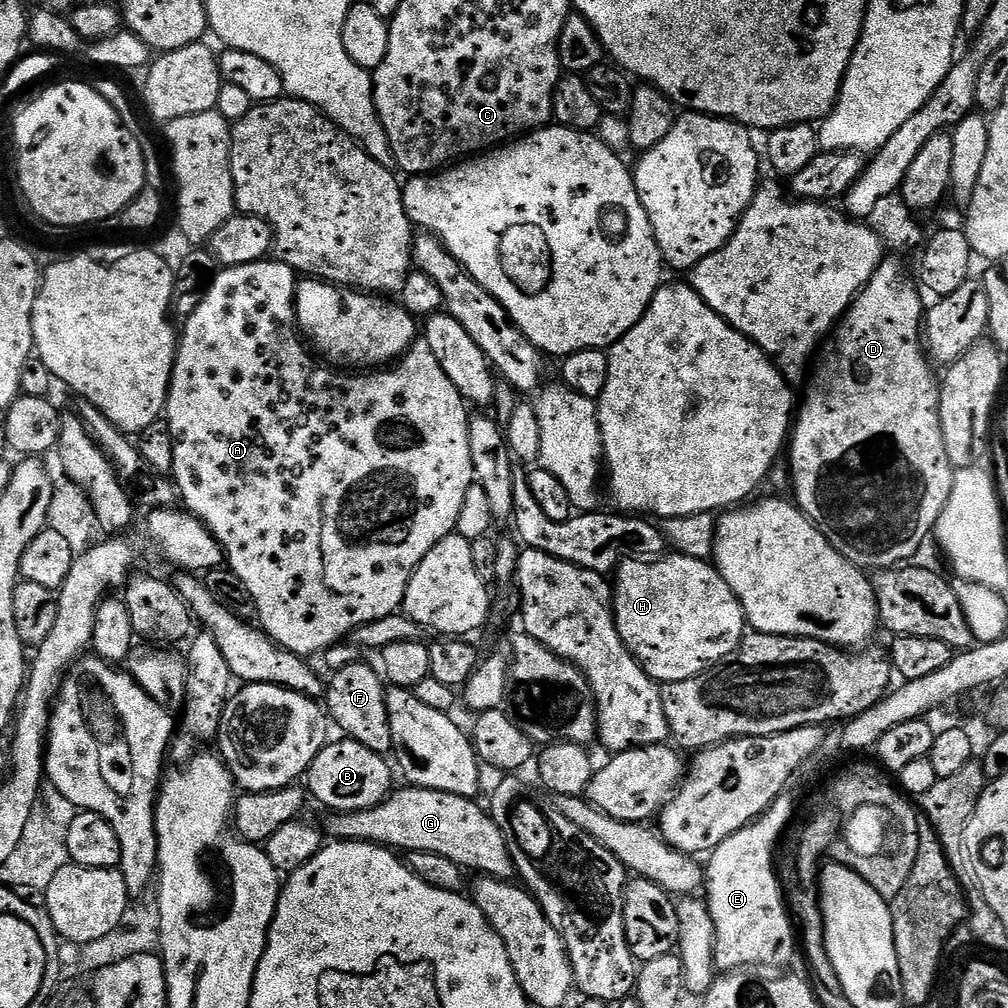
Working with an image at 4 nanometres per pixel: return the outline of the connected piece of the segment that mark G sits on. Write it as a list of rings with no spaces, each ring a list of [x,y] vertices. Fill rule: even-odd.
[[[397,787],[378,806],[333,815],[327,831],[332,831],[333,837],[342,840],[381,844],[383,848],[399,850],[404,854],[418,850],[442,854],[442,858],[450,858],[450,862],[461,868],[473,868],[480,872],[476,874],[483,874],[488,878],[511,881],[516,876],[516,868],[512,865],[510,850],[506,846],[502,830],[485,809],[483,812],[476,805],[475,799],[438,790],[403,787]]]

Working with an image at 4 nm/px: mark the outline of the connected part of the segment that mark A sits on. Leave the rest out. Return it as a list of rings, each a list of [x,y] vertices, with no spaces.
[[[275,258],[224,268],[211,277],[201,304],[183,321],[184,328],[182,324],[178,336],[176,361],[168,387],[166,423],[174,442],[174,466],[170,476],[179,499],[184,499],[183,507],[197,516],[222,546],[227,567],[232,567],[233,574],[248,591],[260,615],[258,624],[262,631],[286,650],[313,658],[334,647],[343,636],[351,637],[362,625],[401,611],[408,583],[422,558],[426,558],[442,538],[455,533],[462,501],[466,499],[466,490],[470,490],[474,477],[470,458],[469,405],[454,382],[446,378],[446,370],[438,366],[438,358],[434,358],[434,350],[430,350],[428,343],[422,338],[417,339],[395,366],[360,374],[364,376],[343,376],[340,373],[343,371],[325,366],[311,351],[308,353],[304,349],[305,341],[298,335],[296,322],[297,283],[298,273]]]

